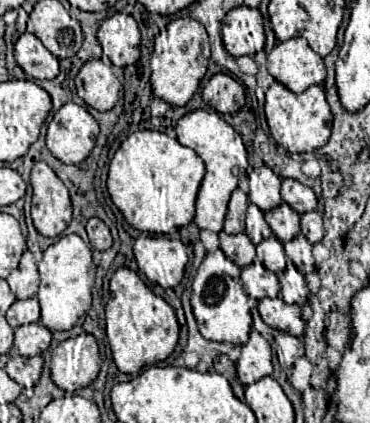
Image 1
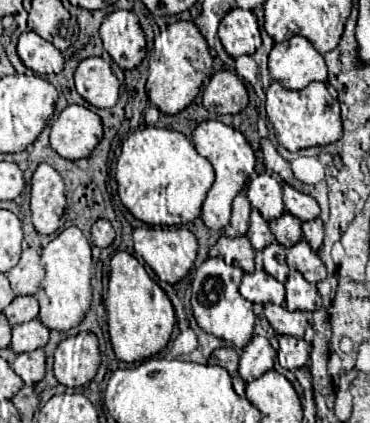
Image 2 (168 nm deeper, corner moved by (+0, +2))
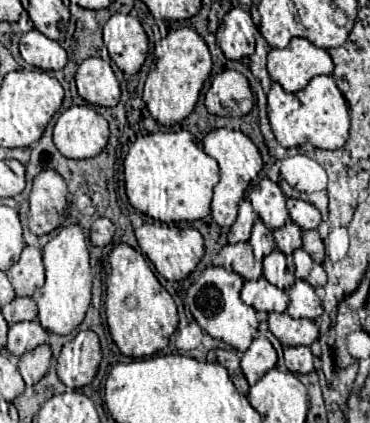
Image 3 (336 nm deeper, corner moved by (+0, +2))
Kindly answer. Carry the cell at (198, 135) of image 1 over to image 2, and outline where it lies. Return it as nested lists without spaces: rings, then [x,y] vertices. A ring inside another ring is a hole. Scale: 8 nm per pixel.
[[[218,120],[202,122],[194,130],[192,142],[194,142],[198,154],[208,158],[210,164],[214,166],[214,172],[216,172],[216,182],[214,182],[212,190],[208,192],[208,196],[204,200],[204,206],[202,206],[202,220],[204,220],[204,224],[210,230],[222,230],[230,222],[230,212],[232,212],[234,196],[242,190],[242,186],[250,178],[250,174],[254,172],[254,166],[256,166],[254,150],[248,144],[248,140],[236,128],[226,126],[226,124],[218,122]]]

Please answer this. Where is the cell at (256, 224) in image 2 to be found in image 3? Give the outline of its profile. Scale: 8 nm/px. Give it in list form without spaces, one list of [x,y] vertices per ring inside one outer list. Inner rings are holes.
[[[260,218],[254,222],[252,236],[250,236],[248,242],[250,242],[252,248],[254,248],[254,256],[256,256],[256,260],[262,260],[266,254],[270,254],[270,252],[276,248],[276,244],[274,244],[274,236],[272,236],[272,230],[266,228],[264,222],[262,222]]]

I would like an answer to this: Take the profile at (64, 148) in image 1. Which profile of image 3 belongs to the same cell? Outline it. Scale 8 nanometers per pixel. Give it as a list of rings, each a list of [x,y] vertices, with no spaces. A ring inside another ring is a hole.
[[[72,106],[54,124],[54,144],[66,158],[96,156],[108,140],[108,122],[88,106]]]

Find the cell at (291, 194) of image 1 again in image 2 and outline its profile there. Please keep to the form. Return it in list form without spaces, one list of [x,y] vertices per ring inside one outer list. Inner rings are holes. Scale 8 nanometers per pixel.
[[[284,186],[284,204],[286,204],[286,210],[302,222],[314,220],[320,214],[318,202],[308,194],[294,190],[292,186]]]

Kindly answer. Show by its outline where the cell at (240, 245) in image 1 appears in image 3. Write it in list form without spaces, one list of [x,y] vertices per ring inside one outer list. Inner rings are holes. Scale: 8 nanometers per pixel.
[[[248,242],[226,244],[220,250],[220,258],[226,270],[238,272],[244,280],[256,280],[261,275],[261,268],[256,268],[256,260],[252,254],[252,246]]]

